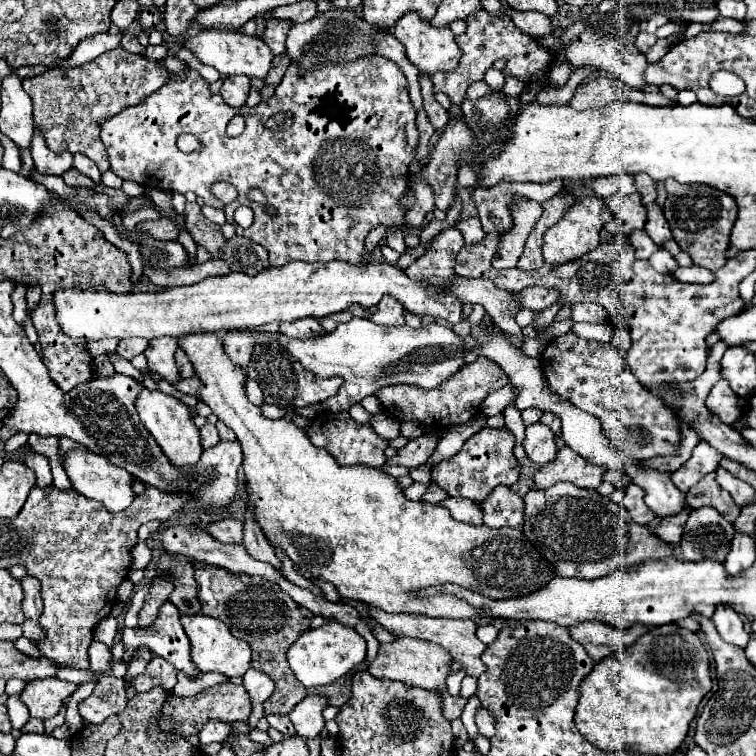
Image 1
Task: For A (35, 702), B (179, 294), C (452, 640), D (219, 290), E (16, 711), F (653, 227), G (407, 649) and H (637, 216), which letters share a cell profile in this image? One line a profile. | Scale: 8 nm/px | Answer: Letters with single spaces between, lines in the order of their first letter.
A
B D
C
E
F
G
H

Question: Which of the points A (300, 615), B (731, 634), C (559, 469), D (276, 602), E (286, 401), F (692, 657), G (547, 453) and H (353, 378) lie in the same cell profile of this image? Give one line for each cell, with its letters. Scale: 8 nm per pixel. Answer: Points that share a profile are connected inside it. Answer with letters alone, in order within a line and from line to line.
A D
B
C
E
F
G
H

